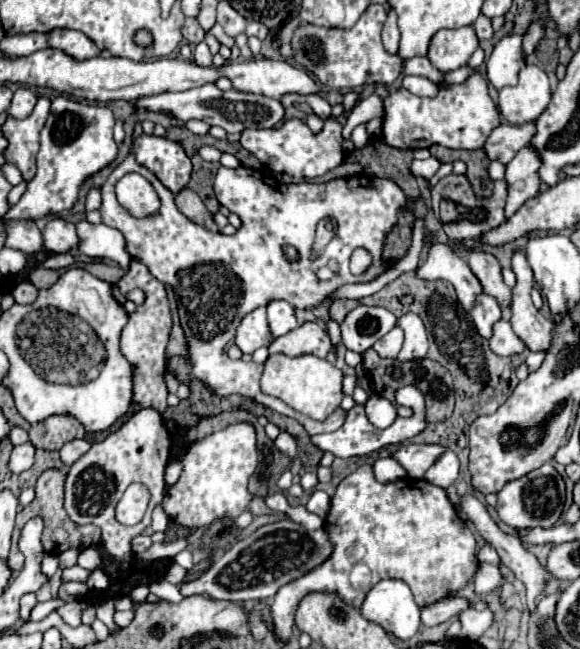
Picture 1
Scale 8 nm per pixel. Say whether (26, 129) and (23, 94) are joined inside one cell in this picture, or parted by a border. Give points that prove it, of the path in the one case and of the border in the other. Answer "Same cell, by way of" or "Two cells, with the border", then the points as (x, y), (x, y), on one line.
Two cells, with the border (9, 114), (16, 119), (26, 119), (34, 110), (39, 96)

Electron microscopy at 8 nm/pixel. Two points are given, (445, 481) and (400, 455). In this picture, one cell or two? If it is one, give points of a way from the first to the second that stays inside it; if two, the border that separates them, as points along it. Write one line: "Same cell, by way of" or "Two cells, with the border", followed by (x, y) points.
Two cells, with the border (423, 479), (424, 475), (432, 468), (432, 465), (434, 465), (434, 463), (436, 463), (436, 461), (442, 456), (442, 453), (445, 453), (447, 450)

